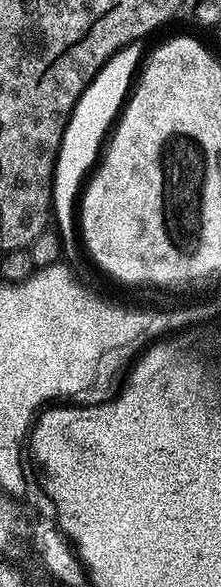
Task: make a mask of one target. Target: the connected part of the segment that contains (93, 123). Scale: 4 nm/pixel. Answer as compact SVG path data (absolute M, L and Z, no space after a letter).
M140 42L130 43L114 54L101 67L101 70L93 76L92 82L85 88L84 94L80 96L80 100L74 107L69 119L68 126L65 127L60 153L57 155L57 162L54 167L52 218L55 226L56 224L58 226L62 250L67 257L64 258L67 261L74 260L79 254L82 254L76 203L89 172L101 155L105 138L129 97L144 56L142 47L143 45Z

